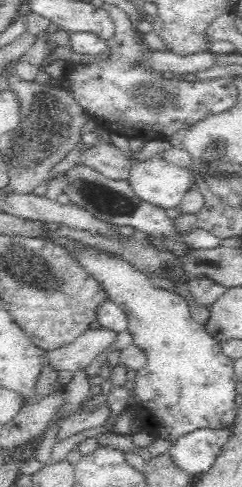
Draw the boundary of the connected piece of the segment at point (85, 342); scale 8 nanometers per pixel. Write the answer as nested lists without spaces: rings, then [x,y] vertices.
[[[106,328],[88,330],[72,343],[44,351],[45,362],[55,370],[76,371],[92,362],[115,340],[117,333]]]

